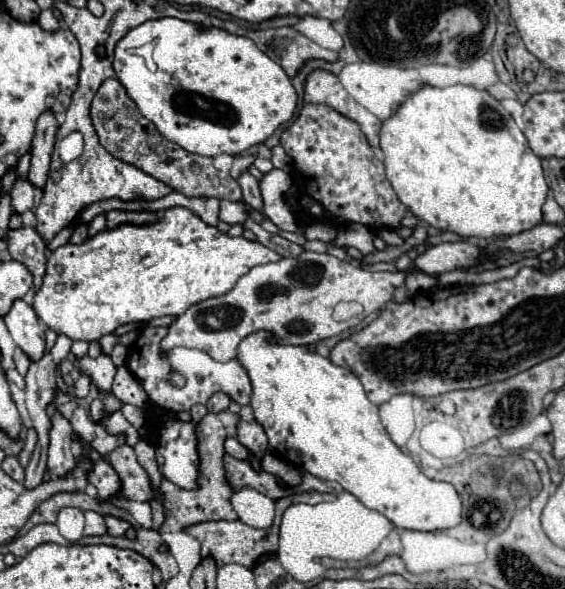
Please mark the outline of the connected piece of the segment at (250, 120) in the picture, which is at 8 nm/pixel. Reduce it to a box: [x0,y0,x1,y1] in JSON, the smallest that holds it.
[113,17,297,157]

